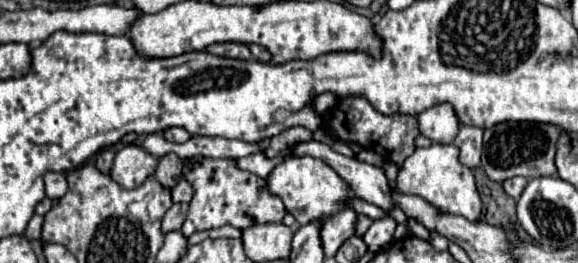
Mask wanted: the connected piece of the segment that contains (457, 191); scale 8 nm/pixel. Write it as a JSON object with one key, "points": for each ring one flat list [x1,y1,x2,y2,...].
{"points":[[433,143,427,149,415,149,415,153,399,169,397,189,405,195,417,195,425,199,441,213,461,215,469,221,481,219,482,201,475,187,475,177,469,167,459,163,459,149,455,145]]}

